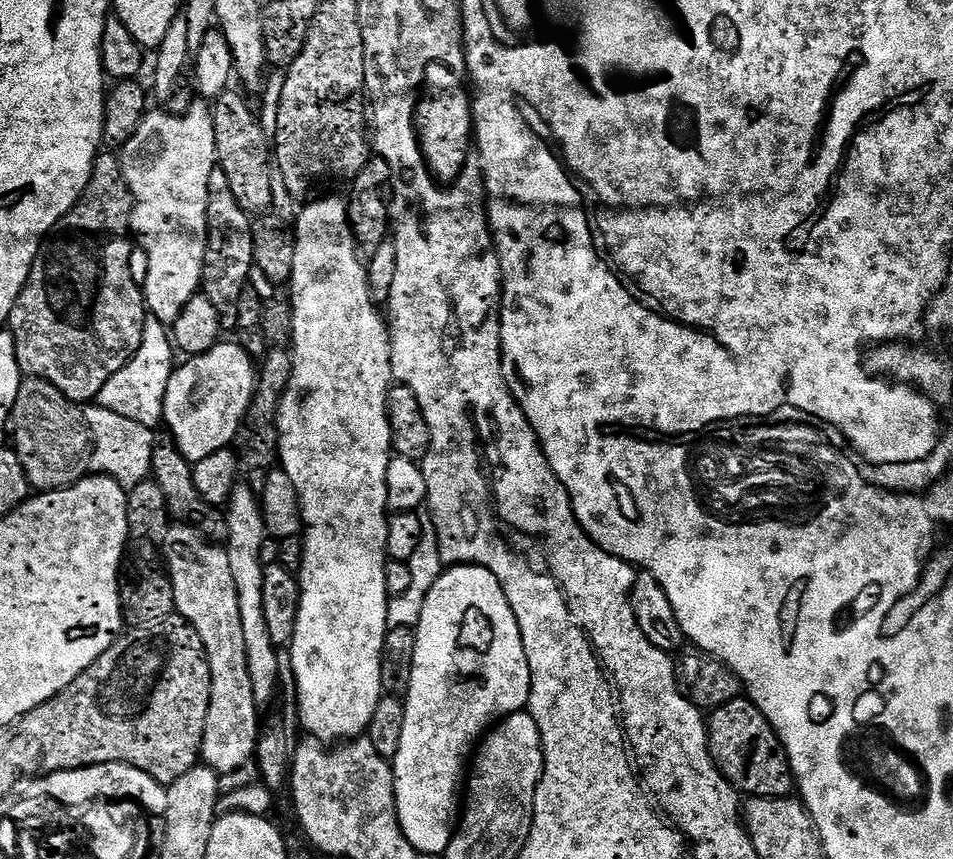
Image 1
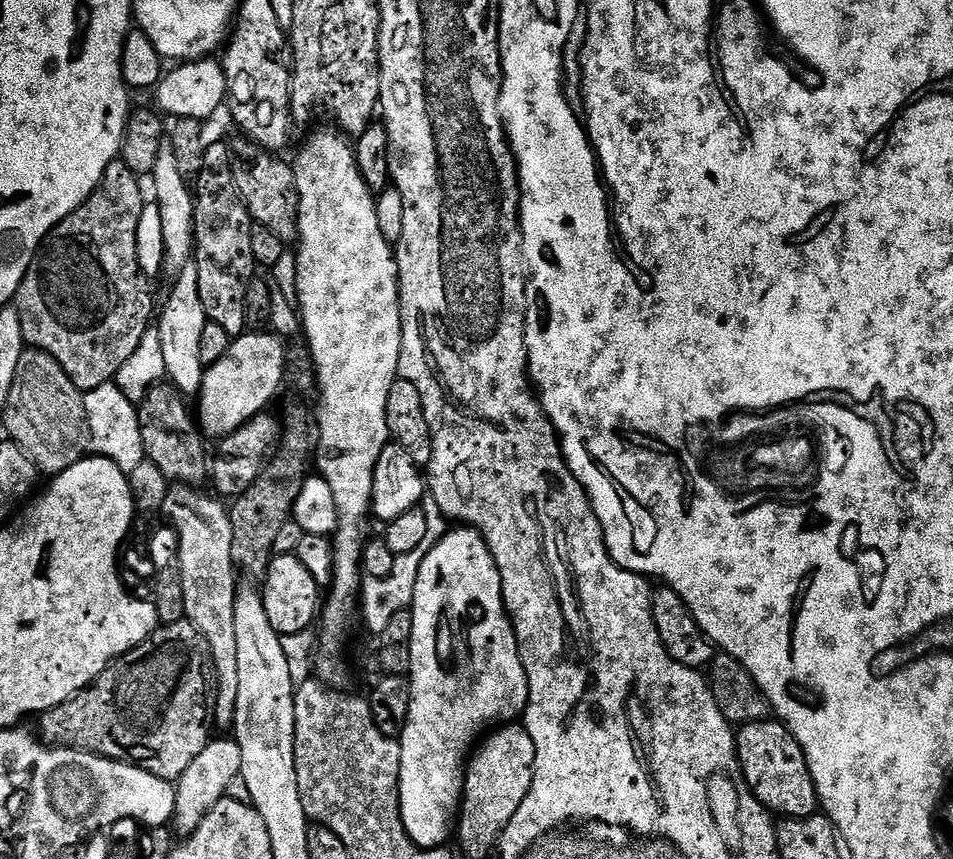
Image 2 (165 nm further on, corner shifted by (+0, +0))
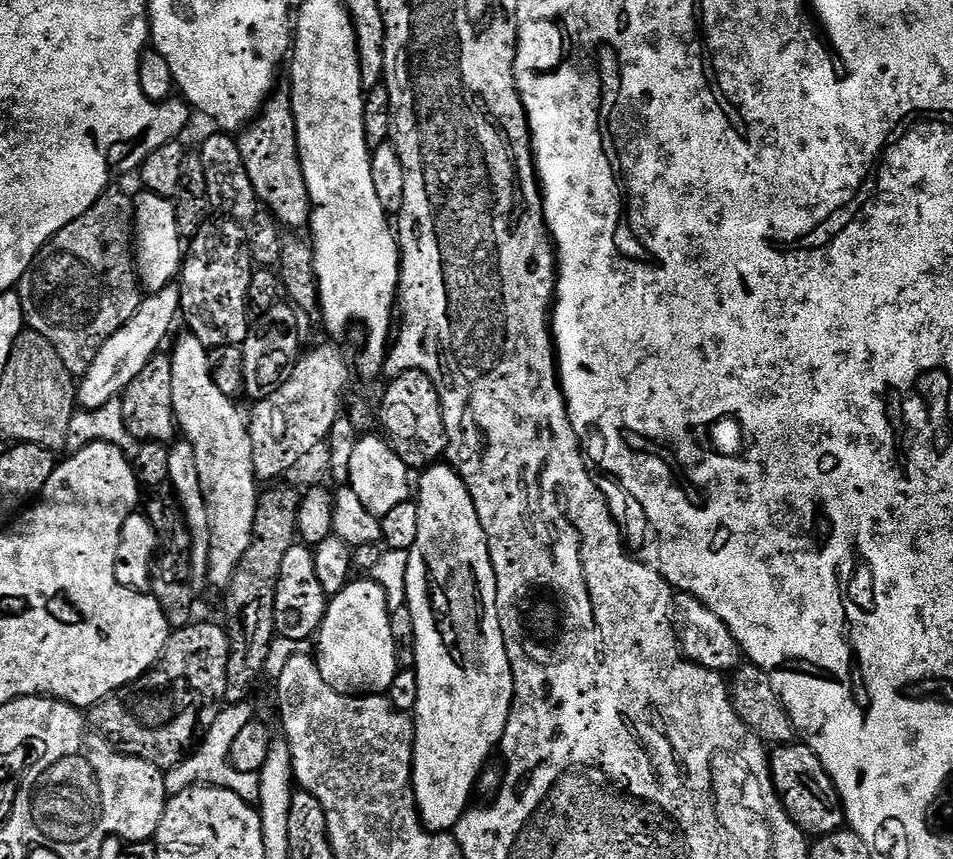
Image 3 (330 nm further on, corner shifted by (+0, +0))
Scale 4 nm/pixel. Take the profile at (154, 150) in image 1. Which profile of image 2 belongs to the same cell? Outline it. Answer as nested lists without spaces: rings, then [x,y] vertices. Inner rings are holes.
[[[189,262],[179,269],[177,279],[164,300],[164,309],[158,312],[158,331],[162,338],[162,358],[166,358],[166,376],[179,392],[192,398],[199,393],[204,377],[205,364],[202,362],[200,347],[202,330],[209,324],[204,313],[202,298],[198,294],[198,270],[195,263]]]

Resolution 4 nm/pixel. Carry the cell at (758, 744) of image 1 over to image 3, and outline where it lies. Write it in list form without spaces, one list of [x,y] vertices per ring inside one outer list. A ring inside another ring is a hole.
[[[803,742],[781,744],[770,752],[770,771],[776,796],[782,802],[789,818],[809,838],[834,834],[845,827],[844,807],[834,782],[826,774],[822,762]]]

